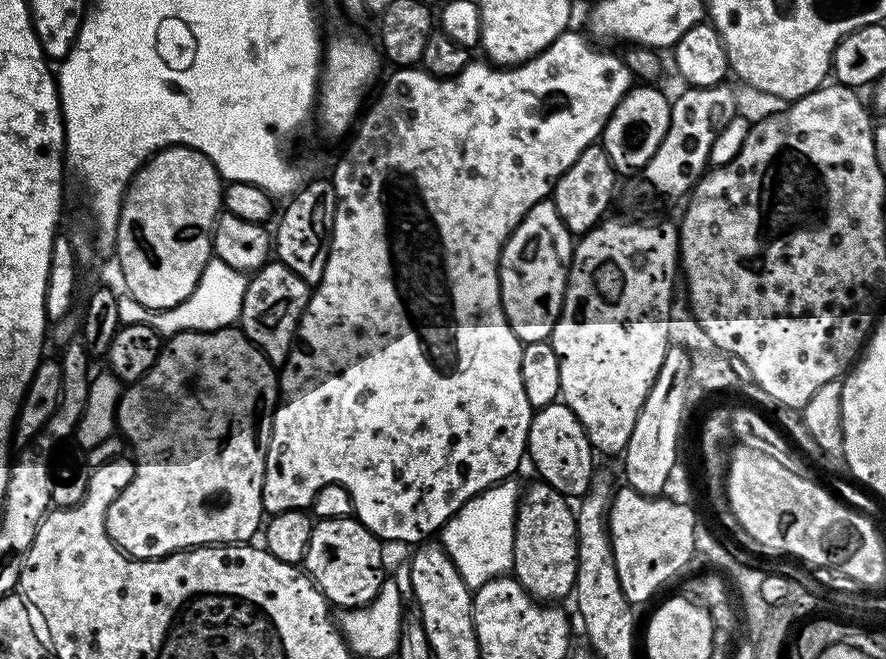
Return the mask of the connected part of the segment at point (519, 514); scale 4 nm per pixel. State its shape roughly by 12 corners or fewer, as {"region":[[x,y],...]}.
{"region":[[543,482],[521,495],[512,567],[533,597],[576,587],[576,517]]}

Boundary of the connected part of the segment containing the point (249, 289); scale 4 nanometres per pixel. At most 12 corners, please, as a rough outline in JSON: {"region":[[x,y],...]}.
{"region":[[279,259],[251,273],[238,327],[269,361],[293,347],[309,281]]}

